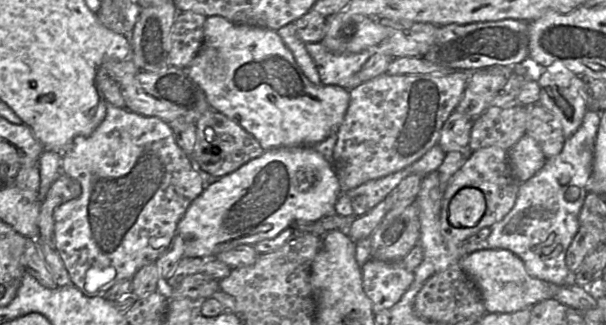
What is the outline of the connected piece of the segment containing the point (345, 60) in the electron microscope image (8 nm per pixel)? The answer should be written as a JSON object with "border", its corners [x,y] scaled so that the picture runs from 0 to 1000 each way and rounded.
{"border":[[[531,129],[503,132],[503,142],[533,262],[554,262],[578,280],[597,255],[591,222],[614,157],[558,166],[543,157]]]}

